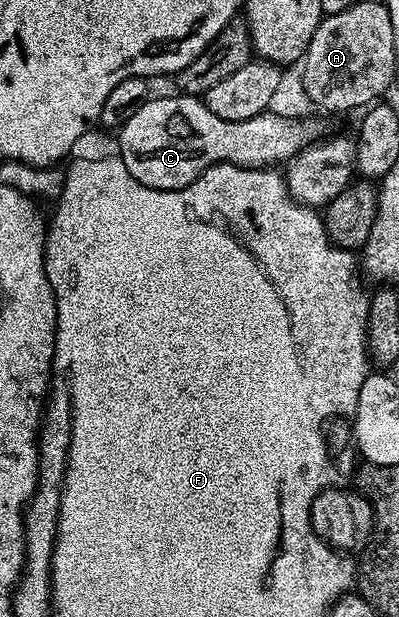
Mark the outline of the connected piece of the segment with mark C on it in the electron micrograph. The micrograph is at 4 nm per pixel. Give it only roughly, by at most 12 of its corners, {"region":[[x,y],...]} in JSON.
{"region":[[149,96],[118,130],[138,183],[184,191],[212,165],[280,167],[325,136],[273,111],[218,119]]}

